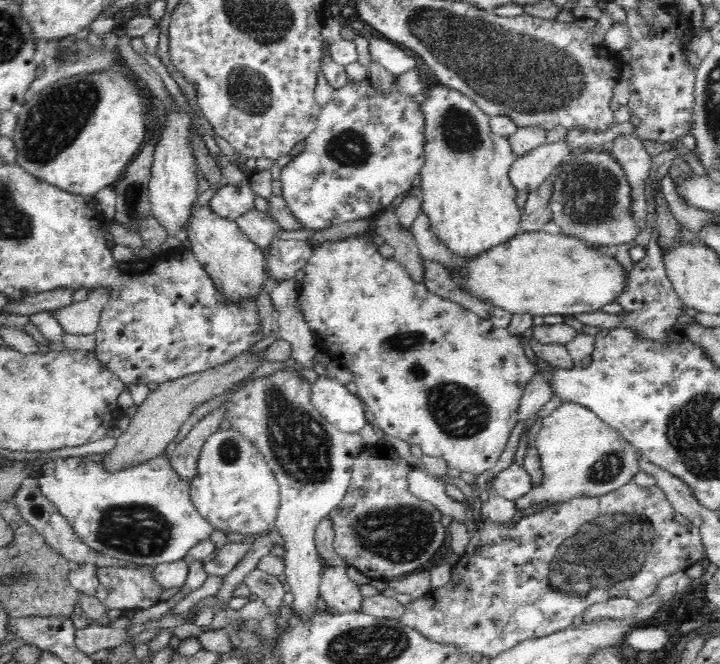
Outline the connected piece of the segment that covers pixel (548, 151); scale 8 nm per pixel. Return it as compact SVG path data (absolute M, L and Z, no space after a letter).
M565 139L542 144L517 158L509 171L510 181L517 190L534 192L572 152L572 146L568 146Z

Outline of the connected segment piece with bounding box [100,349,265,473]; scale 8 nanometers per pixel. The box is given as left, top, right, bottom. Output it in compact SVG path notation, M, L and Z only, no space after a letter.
M249 349L244 350L242 354L230 358L224 364L212 366L202 372L186 374L176 380L158 383L158 388L154 392L145 392L144 402L138 406L129 427L117 439L115 447L100 461L104 469L108 473L120 472L162 454L170 442L176 441L183 435L191 414L198 406L222 394L232 384L250 376L262 364L264 357L265 350L257 354L252 354Z

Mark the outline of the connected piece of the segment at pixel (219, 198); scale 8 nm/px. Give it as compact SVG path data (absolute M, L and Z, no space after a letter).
M248 180L241 185L231 186L223 184L210 200L210 207L214 213L230 220L236 220L248 214L254 207L254 192Z

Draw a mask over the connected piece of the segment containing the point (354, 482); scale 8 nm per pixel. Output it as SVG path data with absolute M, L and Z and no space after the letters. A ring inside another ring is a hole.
M391 445L365 446L353 462L346 496L328 516L334 529L335 550L346 560L348 567L354 566L370 579L390 580L414 573L444 544L448 528L440 523L443 514L433 504L416 498L410 492L408 477L411 470L412 466ZM358 488L364 490L364 496L358 495Z

